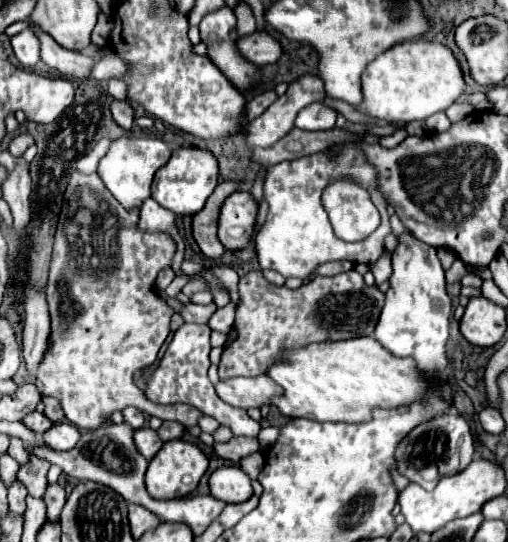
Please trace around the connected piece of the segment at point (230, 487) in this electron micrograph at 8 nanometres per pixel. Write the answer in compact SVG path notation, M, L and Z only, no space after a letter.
M222 465L210 475L212 497L224 503L242 503L252 497L252 481L238 465Z

